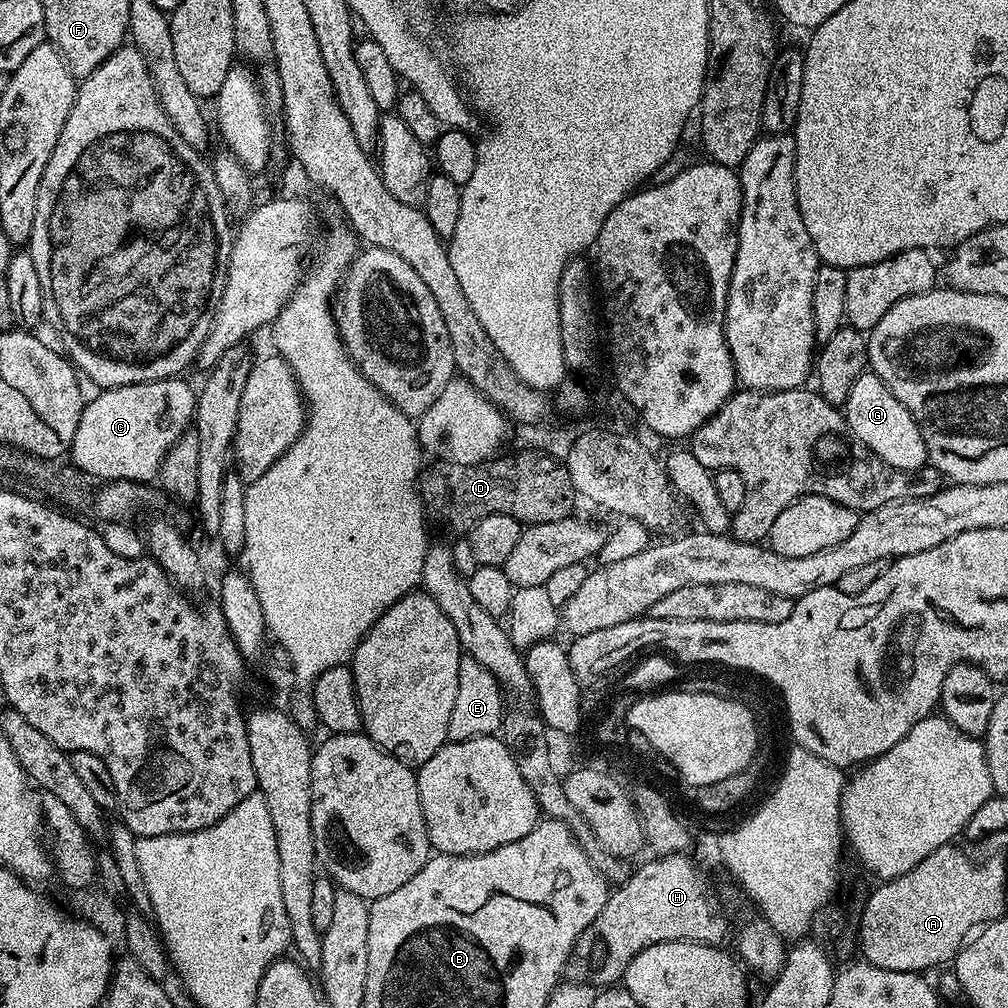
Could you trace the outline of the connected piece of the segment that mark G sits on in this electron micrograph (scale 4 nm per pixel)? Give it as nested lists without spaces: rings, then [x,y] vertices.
[[[865,371],[858,382],[854,382],[854,390],[850,390],[850,398],[843,404],[842,411],[848,418],[853,434],[891,468],[916,472],[928,464],[926,442],[915,418],[910,410],[906,410],[906,406],[902,406],[902,402],[898,402],[898,398],[894,398],[894,394],[890,394],[882,378],[878,378],[875,372]]]

